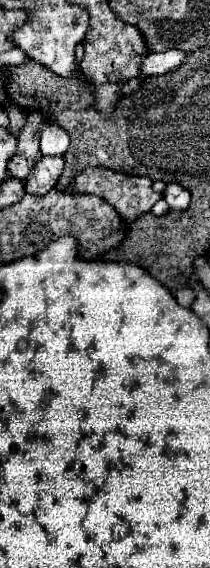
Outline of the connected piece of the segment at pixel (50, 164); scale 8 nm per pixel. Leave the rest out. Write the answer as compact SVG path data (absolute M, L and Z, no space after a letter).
M44 156L36 168L30 172L26 180L26 192L28 194L46 194L50 188L56 186L56 180L64 168L64 158L62 156Z

